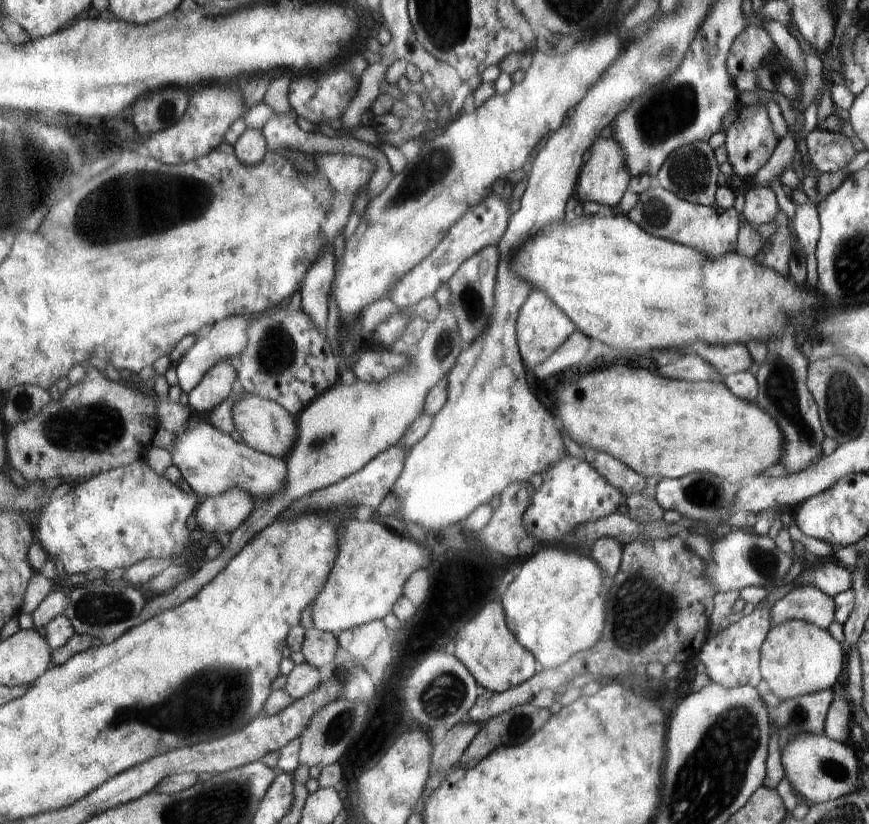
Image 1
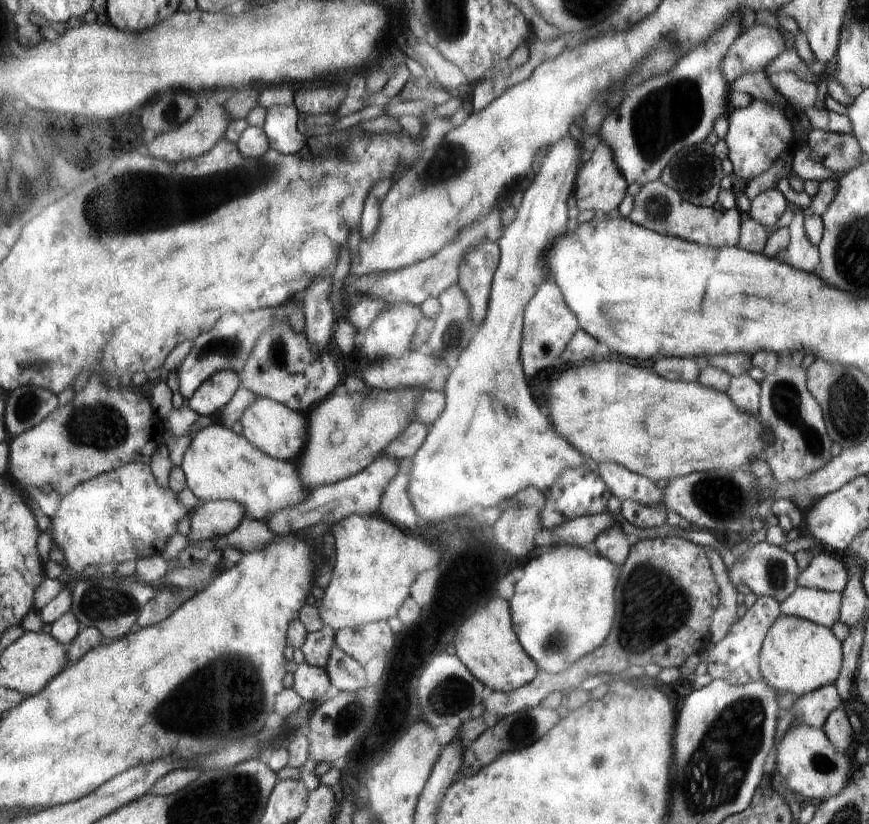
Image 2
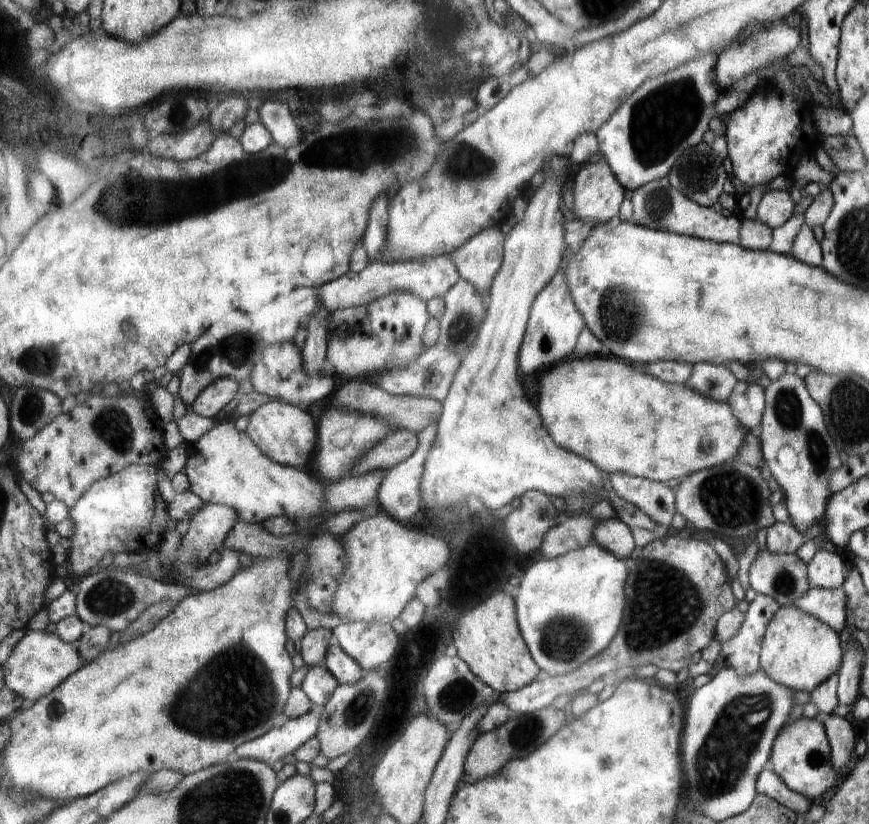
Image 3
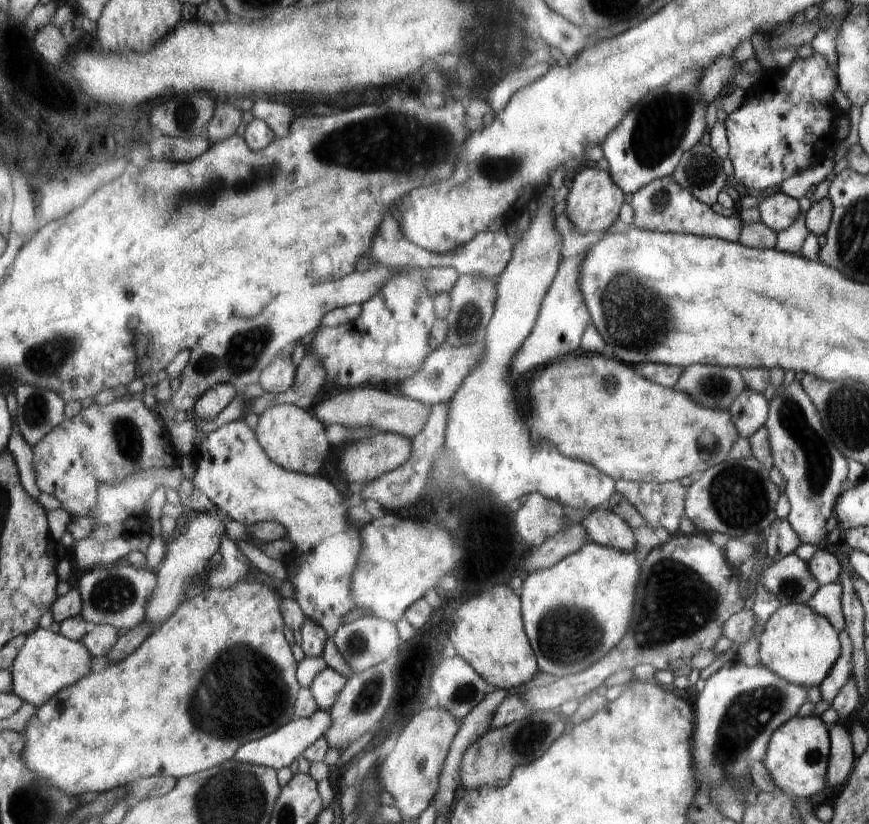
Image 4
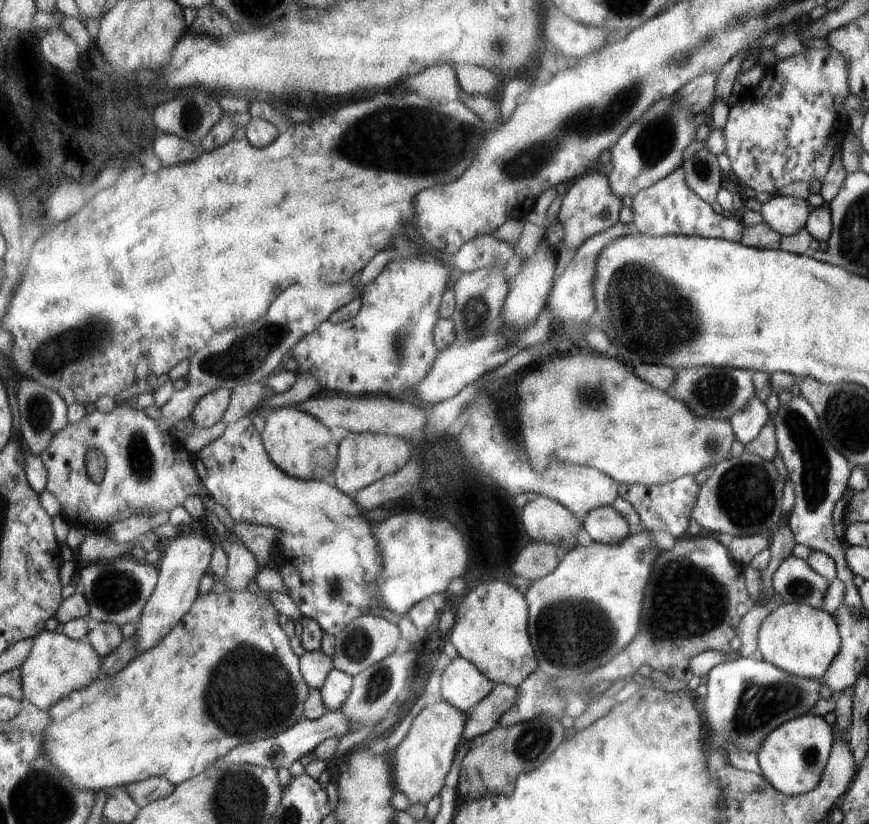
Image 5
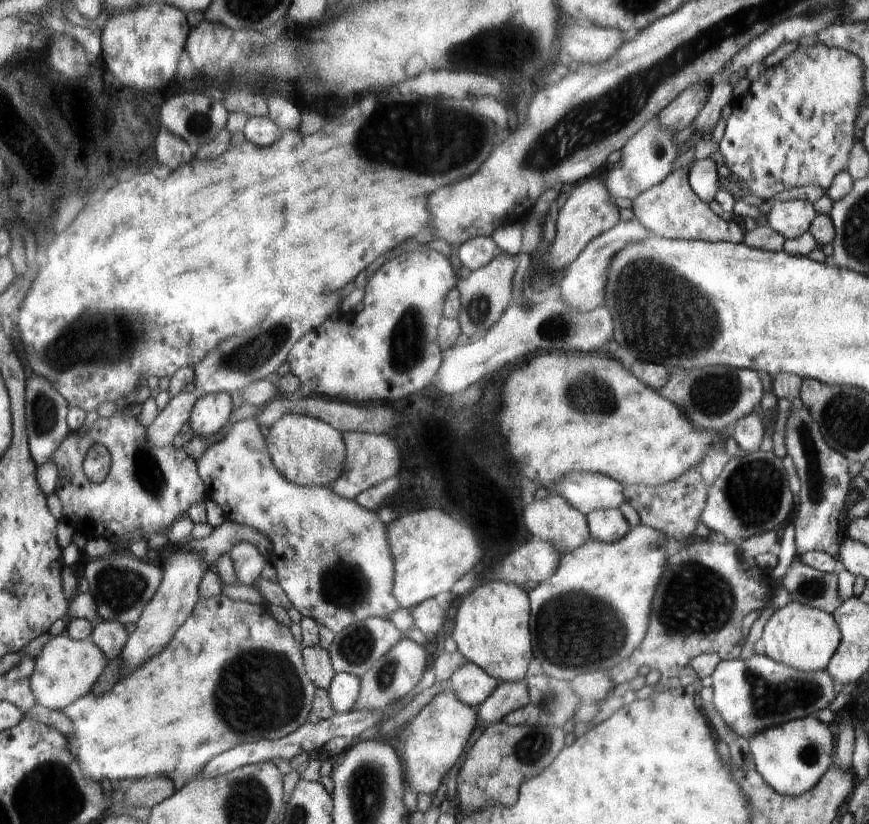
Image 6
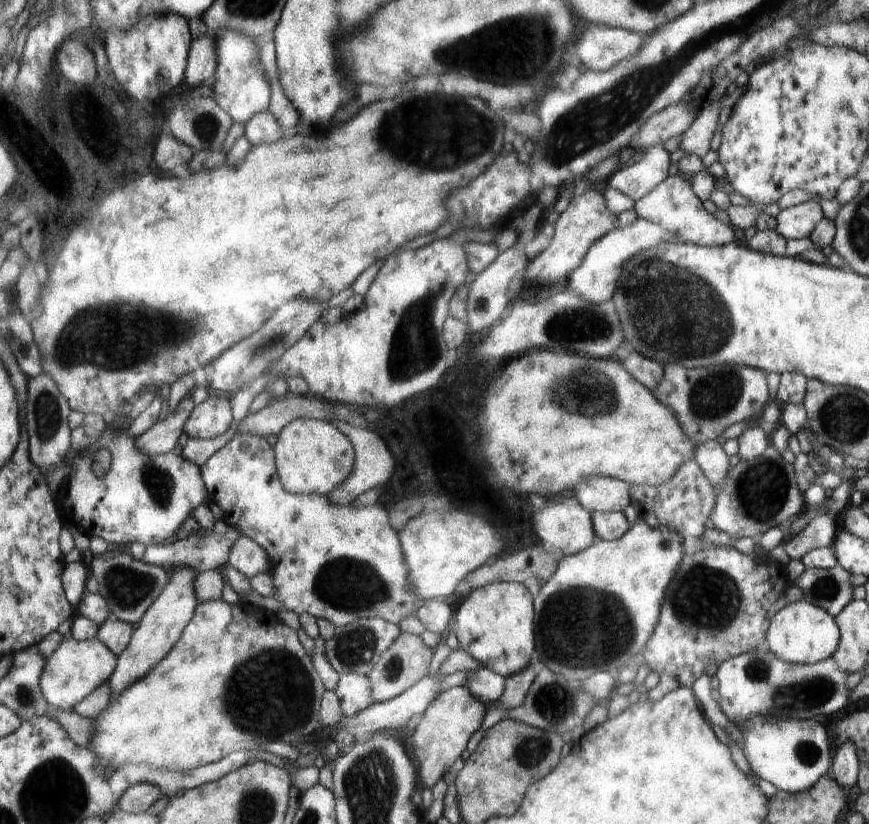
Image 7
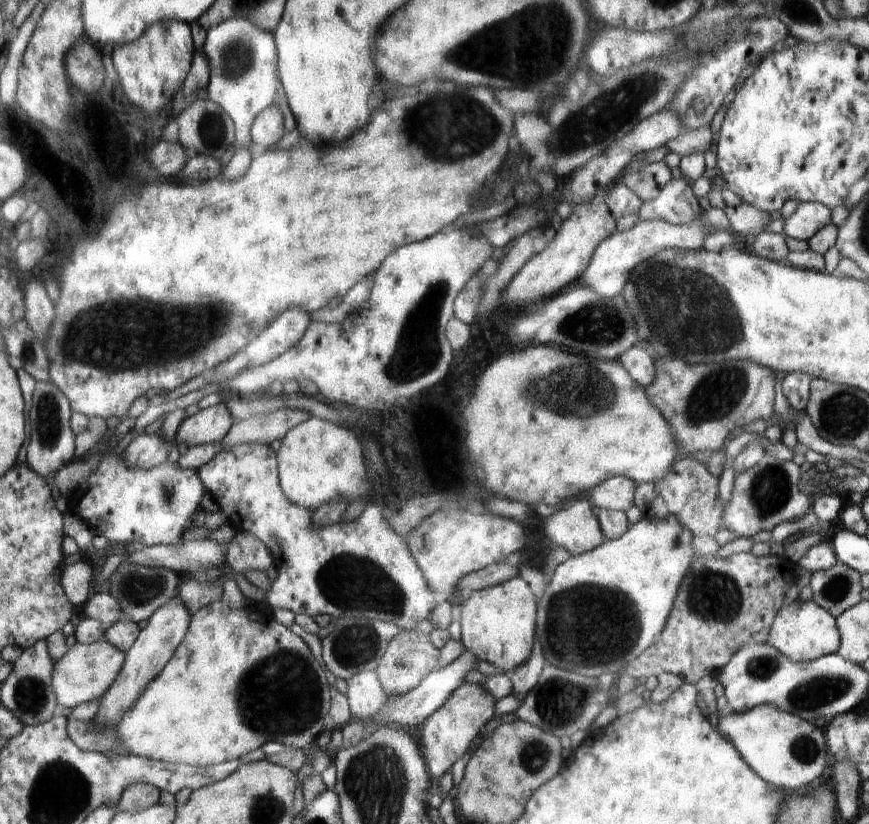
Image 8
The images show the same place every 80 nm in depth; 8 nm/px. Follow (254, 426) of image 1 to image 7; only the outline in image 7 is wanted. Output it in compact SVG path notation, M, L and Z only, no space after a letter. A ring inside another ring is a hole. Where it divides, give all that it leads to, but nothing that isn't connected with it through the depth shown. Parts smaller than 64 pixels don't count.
M318 419L289 422L277 436L274 454L281 481L294 495L327 497L338 485L349 480L356 465L356 452L350 439L330 421Z

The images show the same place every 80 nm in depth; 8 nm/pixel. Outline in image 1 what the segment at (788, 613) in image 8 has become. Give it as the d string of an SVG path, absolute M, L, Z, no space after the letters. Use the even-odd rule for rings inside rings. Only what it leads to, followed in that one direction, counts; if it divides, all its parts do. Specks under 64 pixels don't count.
M792 619L772 626L761 646L759 669L767 691L782 701L814 694L842 684L846 652L828 630L814 623Z

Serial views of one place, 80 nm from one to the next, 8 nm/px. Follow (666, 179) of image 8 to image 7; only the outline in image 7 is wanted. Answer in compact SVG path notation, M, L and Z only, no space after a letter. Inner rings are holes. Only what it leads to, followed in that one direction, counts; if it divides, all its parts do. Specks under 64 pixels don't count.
M663 145L647 147L645 156L639 162L621 166L608 178L608 186L638 200L657 188L670 175L668 167L672 164L670 153Z

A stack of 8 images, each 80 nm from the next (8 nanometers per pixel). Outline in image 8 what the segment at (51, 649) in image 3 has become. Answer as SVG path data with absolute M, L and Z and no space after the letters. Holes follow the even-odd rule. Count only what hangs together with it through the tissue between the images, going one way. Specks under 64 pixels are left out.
M107 637L101 638L91 645L83 645L76 642L68 654L57 662L57 672L54 677L55 689L62 712L68 712L73 708L78 708L80 704L101 700L108 694L117 678L121 676L125 669L127 653Z

